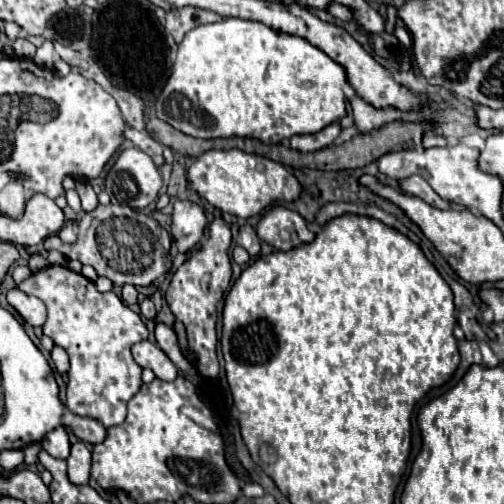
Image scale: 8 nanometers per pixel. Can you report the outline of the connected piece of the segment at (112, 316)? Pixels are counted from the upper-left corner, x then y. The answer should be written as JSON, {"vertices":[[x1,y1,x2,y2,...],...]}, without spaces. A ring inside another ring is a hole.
{"vertices":[[48,266,20,282,18,288,46,304,48,320,44,334,50,336,54,344,66,348,70,356,66,406,74,414,100,420,104,426,122,424,128,400,142,386,142,368,134,362,130,352,136,342,148,338,148,328,142,318,114,292,98,292,94,282,64,266]]}

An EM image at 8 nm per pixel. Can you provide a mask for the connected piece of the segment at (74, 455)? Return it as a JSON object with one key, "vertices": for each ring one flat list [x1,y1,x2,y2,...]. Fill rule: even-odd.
{"vertices":[[76,442,68,456,68,478,72,484,88,484,92,466,92,452,84,442]]}

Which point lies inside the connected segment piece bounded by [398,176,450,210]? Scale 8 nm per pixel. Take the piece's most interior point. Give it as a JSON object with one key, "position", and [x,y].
{"position":[414,185]}

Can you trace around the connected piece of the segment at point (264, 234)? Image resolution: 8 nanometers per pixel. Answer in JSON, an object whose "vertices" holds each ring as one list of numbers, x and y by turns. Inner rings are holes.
{"vertices":[[286,206,268,208,256,224,256,234,276,250,292,250,304,242,314,240,314,234,308,230,306,220,296,210,290,210]]}

